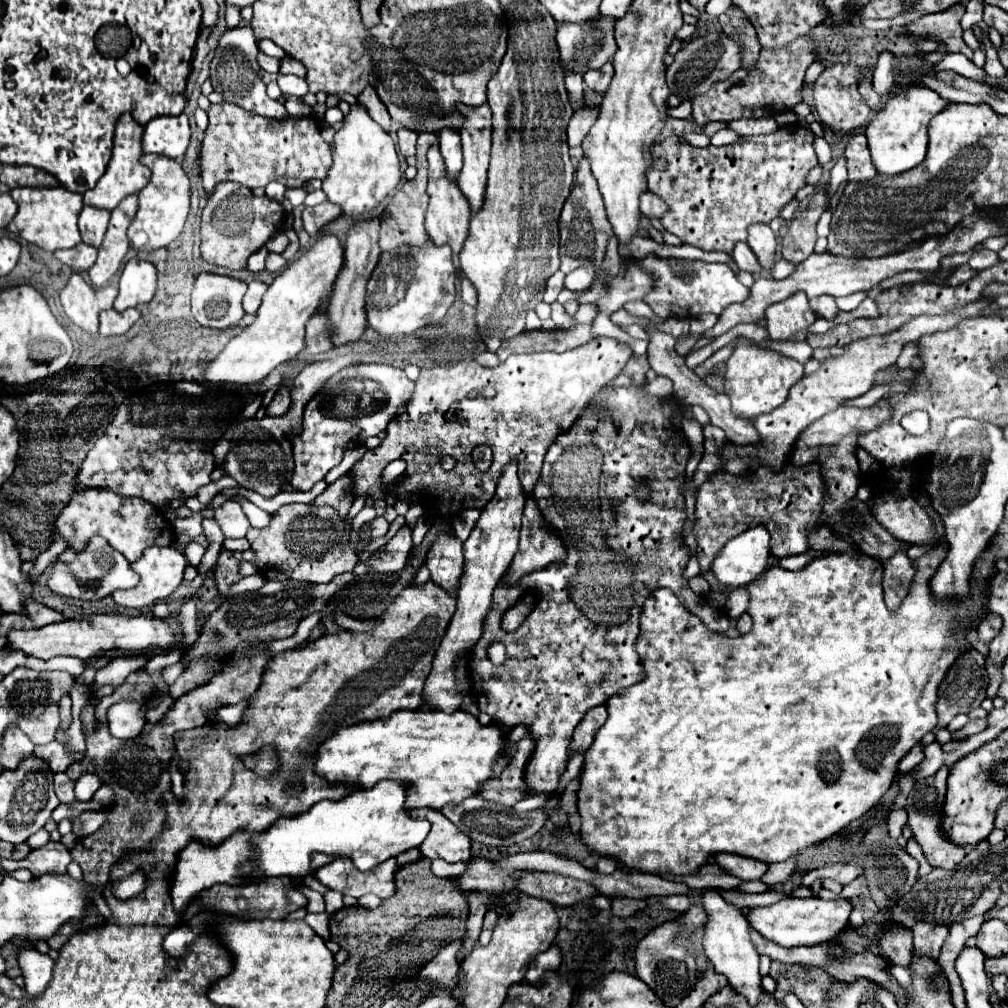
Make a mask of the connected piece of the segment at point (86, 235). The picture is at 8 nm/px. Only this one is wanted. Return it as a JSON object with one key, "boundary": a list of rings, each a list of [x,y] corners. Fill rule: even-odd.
{"boundary":[[[84,207],[78,219],[82,241],[92,247],[98,247],[108,229],[108,221],[110,221],[110,211],[96,209],[96,207]]]}

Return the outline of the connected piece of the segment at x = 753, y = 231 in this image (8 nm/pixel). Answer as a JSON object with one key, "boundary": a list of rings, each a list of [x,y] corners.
{"boundary":[[[750,225],[748,227],[748,241],[750,249],[758,257],[760,265],[770,271],[774,265],[774,253],[776,253],[776,235],[768,225]]]}

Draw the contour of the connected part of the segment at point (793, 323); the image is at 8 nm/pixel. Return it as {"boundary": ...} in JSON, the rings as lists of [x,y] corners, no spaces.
{"boundary":[[[794,293],[792,297],[774,303],[766,309],[766,329],[770,333],[770,339],[784,341],[790,339],[794,333],[806,329],[816,321],[814,311],[808,305],[806,293]]]}

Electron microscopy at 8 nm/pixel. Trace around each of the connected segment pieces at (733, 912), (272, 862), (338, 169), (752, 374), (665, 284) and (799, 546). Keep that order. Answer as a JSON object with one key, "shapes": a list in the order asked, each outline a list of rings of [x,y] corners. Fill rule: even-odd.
{"shapes":[[[[708,889],[702,893],[702,909],[706,911],[706,925],[704,925],[704,953],[712,961],[716,973],[722,973],[728,977],[728,983],[748,999],[750,1005],[758,1003],[758,995],[762,991],[758,973],[758,953],[750,941],[750,925],[744,917],[746,909],[740,909],[718,893],[718,889]]],[[[380,781],[370,789],[360,789],[350,793],[348,797],[340,799],[340,801],[318,801],[314,803],[306,813],[300,813],[296,817],[280,817],[268,831],[264,833],[236,833],[230,839],[226,839],[224,843],[216,845],[216,847],[204,847],[202,843],[192,841],[184,851],[180,851],[178,855],[178,863],[176,863],[176,871],[172,875],[172,887],[170,887],[170,895],[172,895],[172,903],[176,911],[184,911],[186,903],[198,895],[204,889],[210,889],[216,883],[230,883],[236,885],[242,879],[248,877],[284,877],[284,875],[292,875],[292,877],[304,877],[310,871],[310,857],[312,853],[326,853],[326,855],[334,855],[334,857],[350,857],[354,861],[354,865],[360,871],[368,871],[376,865],[380,865],[382,861],[396,857],[412,847],[420,847],[420,843],[428,837],[430,831],[430,823],[426,819],[414,819],[408,815],[406,807],[406,793],[404,793],[404,781]]],[[[354,103],[344,115],[342,129],[334,135],[332,157],[334,163],[322,181],[322,191],[328,195],[328,201],[340,205],[348,215],[362,215],[372,207],[378,207],[402,179],[392,137],[368,115],[368,109],[360,103]]],[[[740,339],[734,345],[732,355],[726,361],[724,389],[732,401],[732,411],[738,417],[752,419],[756,415],[769,413],[785,402],[790,387],[802,379],[802,365],[778,351],[758,347],[750,339]]],[[[648,255],[640,261],[640,267],[644,271],[648,271],[652,275],[652,291],[642,299],[644,303],[650,305],[650,309],[658,315],[658,317],[692,317],[692,315],[702,315],[702,313],[722,313],[728,305],[732,303],[740,303],[748,299],[750,289],[744,287],[734,271],[728,265],[722,263],[706,263],[706,261],[690,261],[690,259],[676,259],[676,257],[656,257],[656,255]]],[[[786,463],[780,473],[760,465],[748,477],[730,475],[724,471],[710,475],[708,481],[700,485],[696,496],[698,521],[694,525],[694,537],[698,541],[700,569],[710,569],[716,553],[726,545],[728,539],[756,525],[766,525],[770,535],[774,535],[774,557],[782,559],[804,553],[808,549],[808,533],[818,527],[818,517],[824,505],[822,497],[824,481],[818,463],[808,463],[804,467]]]]}

